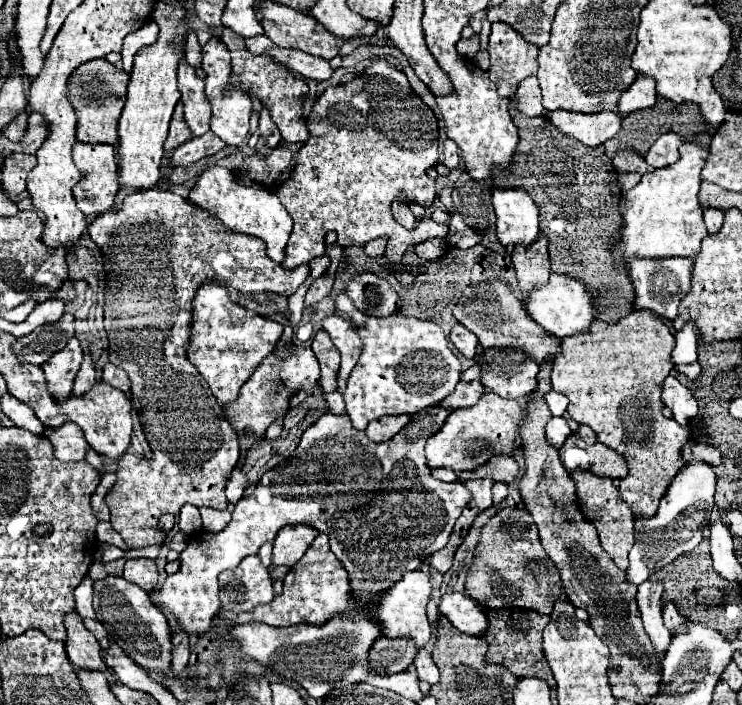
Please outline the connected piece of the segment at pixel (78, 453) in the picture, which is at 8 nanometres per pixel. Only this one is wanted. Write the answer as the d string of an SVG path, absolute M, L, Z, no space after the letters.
M65 422L65 426L59 428L45 428L43 436L53 444L57 460L83 460L85 450L89 448L83 438L83 430L73 422Z

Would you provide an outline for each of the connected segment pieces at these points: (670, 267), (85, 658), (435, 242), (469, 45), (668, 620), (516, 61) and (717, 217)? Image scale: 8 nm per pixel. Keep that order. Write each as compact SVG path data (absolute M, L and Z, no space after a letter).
M667 258L667 260L631 260L631 282L635 286L635 308L645 308L665 320L675 320L679 302L687 296L693 276L693 258Z
M69 614L65 618L65 628L67 628L65 650L67 650L71 664L77 670L101 672L101 674L107 676L109 684L115 684L117 678L115 678L113 670L109 670L109 666L105 666L103 650L101 650L99 642L93 638L93 634L89 634L89 630L85 630L81 616Z
M433 238L433 240L427 240L427 242L421 242L415 246L415 254L421 258L421 260L437 260L439 256L445 254L445 240L441 238Z
M473 36L469 40L459 40L457 42L457 52L463 56L463 58L473 58L477 52L479 52L479 36Z
M669 602L669 610L663 610L663 620L665 620L665 626L671 630L671 634L677 634L677 630L687 622L685 616L679 614L673 602Z
M495 22L489 36L489 76L499 88L499 96L513 96L517 84L527 76L537 74L537 52L539 48L525 42L505 22Z
M707 208L703 212L703 220L705 220L707 232L719 232L721 224L723 224L723 212L715 210L715 208Z

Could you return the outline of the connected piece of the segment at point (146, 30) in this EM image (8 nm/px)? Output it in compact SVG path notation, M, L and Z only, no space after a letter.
M151 20L151 22L145 24L141 30L133 32L133 34L129 34L129 36L125 38L123 50L121 50L123 70L125 70L125 72L131 72L131 68L133 68L133 58L135 58L135 54L137 54L141 48L157 42L157 34L159 34L159 28L157 28L157 24Z

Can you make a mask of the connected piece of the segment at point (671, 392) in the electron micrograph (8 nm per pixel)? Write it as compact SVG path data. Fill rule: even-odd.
M665 380L661 392L663 404L673 412L673 420L681 426L687 426L691 418L697 414L697 400L679 380Z

